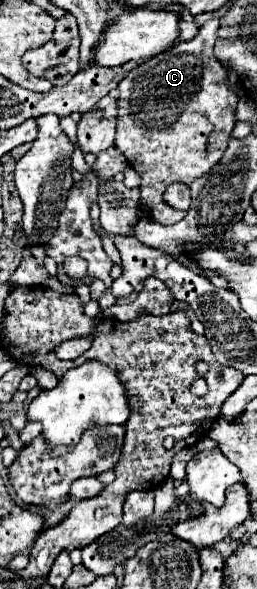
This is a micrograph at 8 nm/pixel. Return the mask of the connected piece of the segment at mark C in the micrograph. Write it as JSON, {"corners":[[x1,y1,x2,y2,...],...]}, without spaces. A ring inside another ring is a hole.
{"corners":[[219,19,207,21,195,39,177,43,165,53,139,63,117,87,121,95,115,147,141,175,139,203,161,225,173,225,187,215,187,211,167,207,163,191,175,181,191,185,199,175,211,171,223,157,237,123,235,107,239,97,229,85,227,69,213,55,217,29]]}

